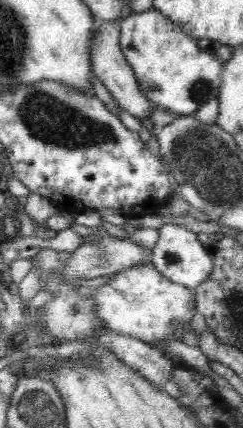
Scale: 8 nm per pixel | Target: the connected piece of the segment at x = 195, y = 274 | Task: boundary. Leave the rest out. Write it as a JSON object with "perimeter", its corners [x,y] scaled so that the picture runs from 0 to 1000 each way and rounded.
{"perimeter":[[[679,523],[654,535],[654,558],[621,584],[630,624],[679,650],[741,668],[761,668],[794,680],[831,668],[881,631],[877,598],[860,577],[840,577],[815,547],[770,537],[757,528],[728,523]]]}

